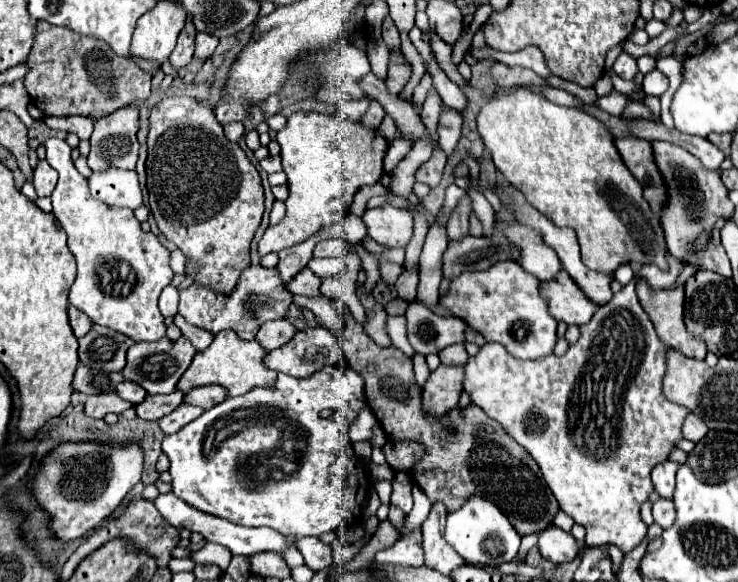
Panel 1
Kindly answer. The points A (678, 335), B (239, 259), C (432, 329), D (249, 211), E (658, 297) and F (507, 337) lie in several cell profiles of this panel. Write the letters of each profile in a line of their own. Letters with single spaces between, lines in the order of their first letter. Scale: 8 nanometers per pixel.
A E
B D
C
F

